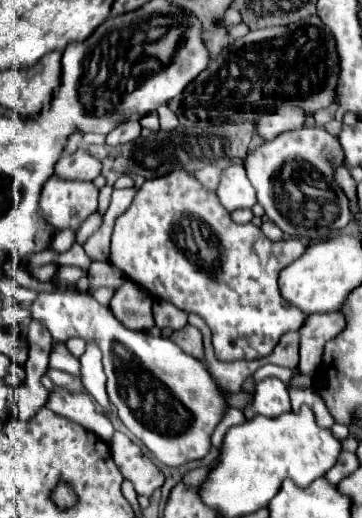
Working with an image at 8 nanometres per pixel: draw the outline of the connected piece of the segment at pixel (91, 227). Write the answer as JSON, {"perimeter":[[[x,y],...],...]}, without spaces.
{"perimeter":[[[94,212],[94,214],[84,222],[84,226],[78,230],[78,232],[80,232],[80,234],[78,234],[78,242],[82,244],[82,242],[86,240],[86,236],[94,234],[100,226],[102,226],[102,214],[100,214],[100,212]]]}

